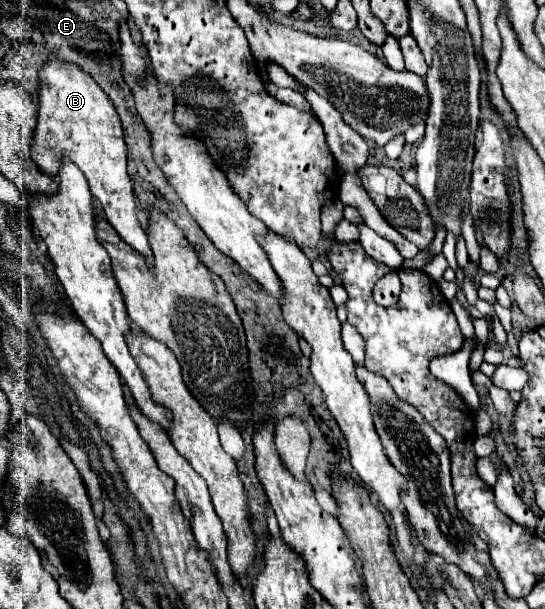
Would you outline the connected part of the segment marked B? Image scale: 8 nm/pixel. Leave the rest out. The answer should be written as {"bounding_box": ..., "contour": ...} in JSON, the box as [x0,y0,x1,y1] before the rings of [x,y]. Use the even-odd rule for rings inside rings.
{"bounding_box":[30,56,152,260],"contour":[[[48,56],[38,78],[40,92],[38,118],[30,148],[32,160],[42,172],[56,176],[60,160],[70,158],[84,172],[92,196],[98,200],[98,206],[118,236],[144,258],[152,260],[148,236],[134,214],[134,192],[126,172],[126,144],[114,104],[88,74],[76,68],[76,64],[64,64],[56,60],[56,56]]]}

